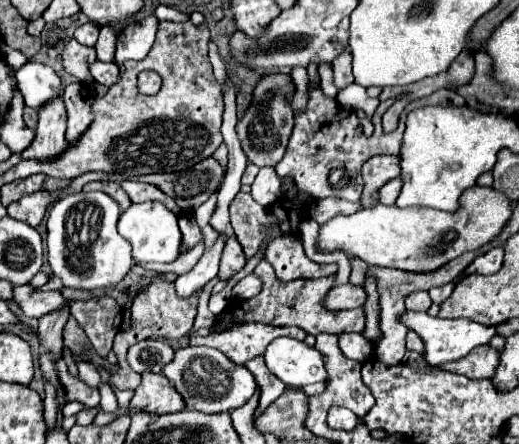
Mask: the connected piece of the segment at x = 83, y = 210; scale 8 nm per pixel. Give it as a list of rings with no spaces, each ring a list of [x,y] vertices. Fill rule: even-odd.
[[[80,191],[74,195],[66,195],[54,203],[48,217],[48,237],[46,237],[48,263],[52,267],[52,275],[60,277],[64,287],[106,289],[106,287],[114,287],[124,279],[124,275],[130,271],[134,261],[130,255],[130,243],[124,237],[120,237],[120,233],[116,231],[118,217],[120,217],[120,207],[102,191],[92,191],[92,193]],[[94,209],[100,211],[98,239],[90,243],[80,243],[78,233],[68,231],[68,227],[76,227],[76,223],[68,225],[68,221],[90,221]],[[76,249],[82,249],[82,257],[74,255]]]

